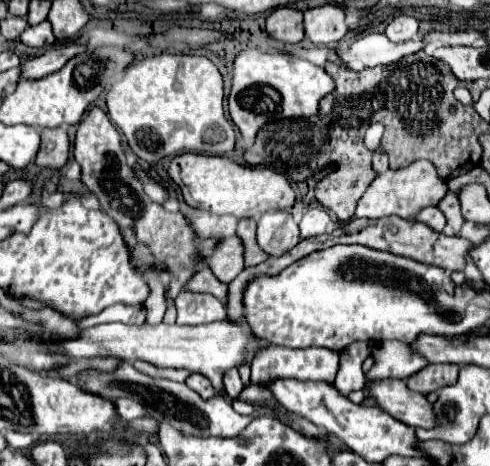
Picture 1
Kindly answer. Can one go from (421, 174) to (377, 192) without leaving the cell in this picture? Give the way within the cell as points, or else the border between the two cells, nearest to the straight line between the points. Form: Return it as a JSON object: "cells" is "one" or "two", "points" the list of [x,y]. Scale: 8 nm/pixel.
{"cells":"one","points":[[413,174]]}

